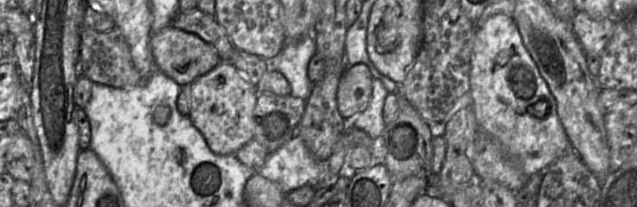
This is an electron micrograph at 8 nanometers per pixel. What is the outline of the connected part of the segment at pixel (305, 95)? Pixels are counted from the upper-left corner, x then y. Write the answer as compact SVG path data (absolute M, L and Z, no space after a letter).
M312 34L286 41L282 51L271 63L284 75L291 87L291 95L307 100L312 92L313 83L309 80L307 69L311 58L316 54Z

